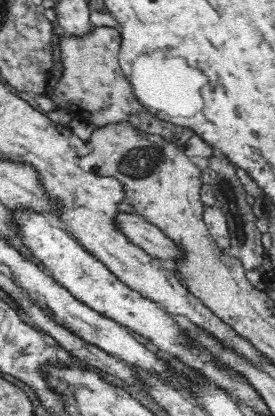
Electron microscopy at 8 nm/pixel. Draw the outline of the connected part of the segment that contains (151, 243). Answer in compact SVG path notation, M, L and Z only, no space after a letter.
M119 212L114 217L114 224L126 234L130 242L140 246L153 258L172 259L175 262L182 259L184 253L178 249L178 244L141 215Z

